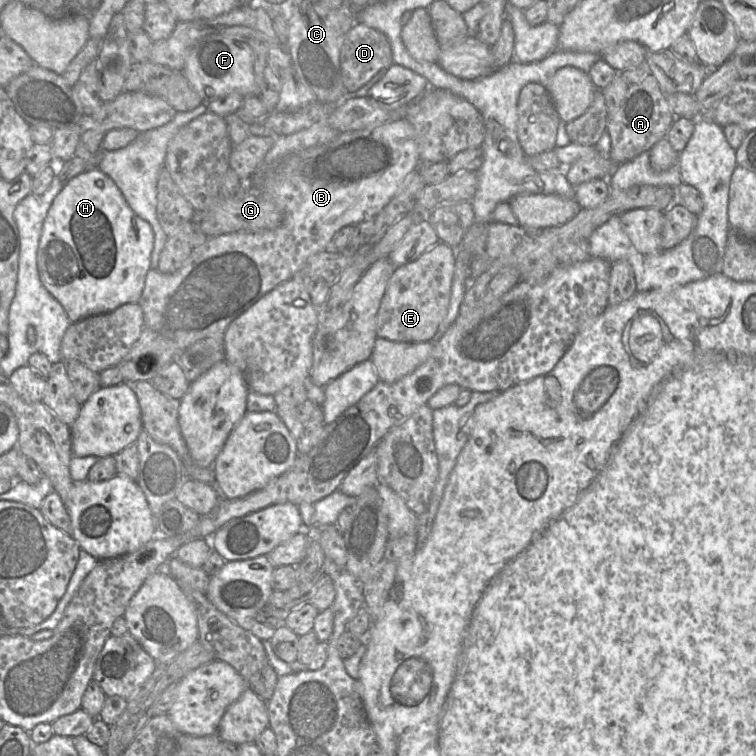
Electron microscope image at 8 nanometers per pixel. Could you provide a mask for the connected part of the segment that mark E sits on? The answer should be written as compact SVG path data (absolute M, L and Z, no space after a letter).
M439 242L415 261L395 269L377 313L377 336L395 342L431 341L450 303L456 249Z

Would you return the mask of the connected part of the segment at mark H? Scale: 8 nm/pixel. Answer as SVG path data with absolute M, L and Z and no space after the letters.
M88 168L72 178L54 199L44 220L42 235L37 252L37 269L40 280L48 292L63 306L71 323L75 323L91 315L114 311L127 303L138 303L142 295L146 275L150 268L151 255L154 248L154 232L151 225L140 218L129 206L116 183L98 168Z

